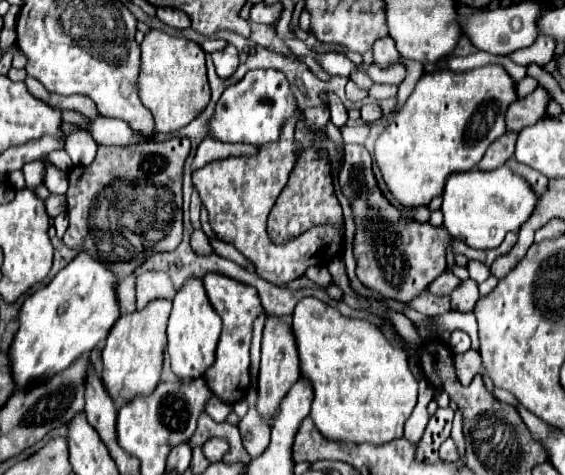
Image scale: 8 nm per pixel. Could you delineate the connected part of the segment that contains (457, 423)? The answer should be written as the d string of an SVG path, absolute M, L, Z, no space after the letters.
M458 410L454 416L454 426L452 426L452 438L458 446L458 452L464 454L464 436L462 436L462 412Z

